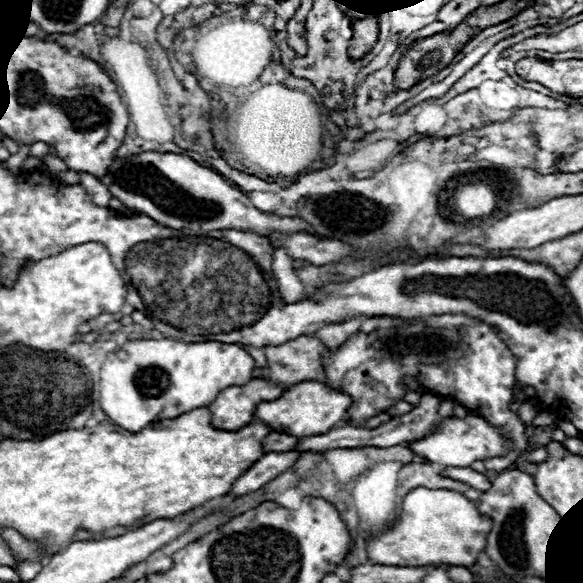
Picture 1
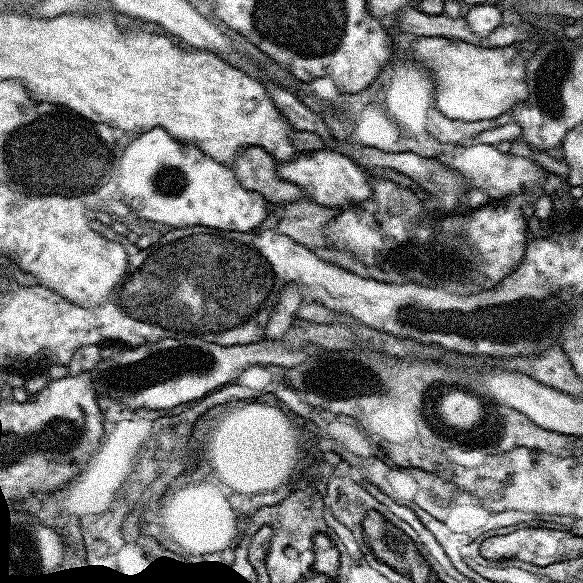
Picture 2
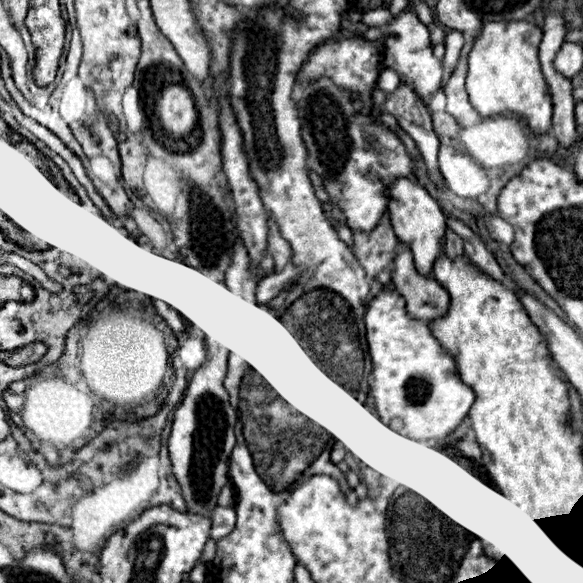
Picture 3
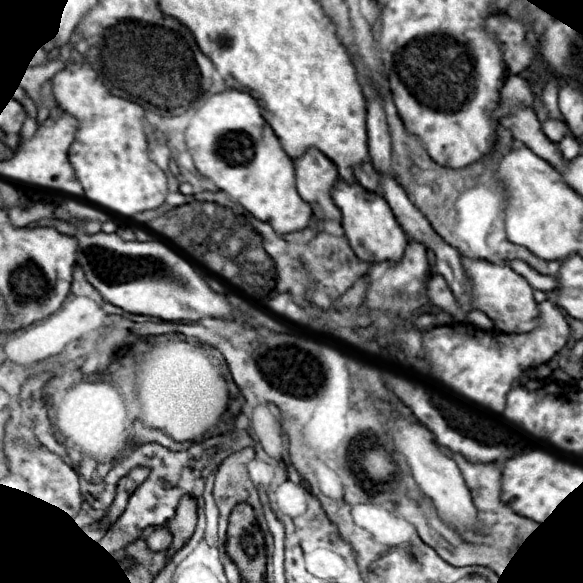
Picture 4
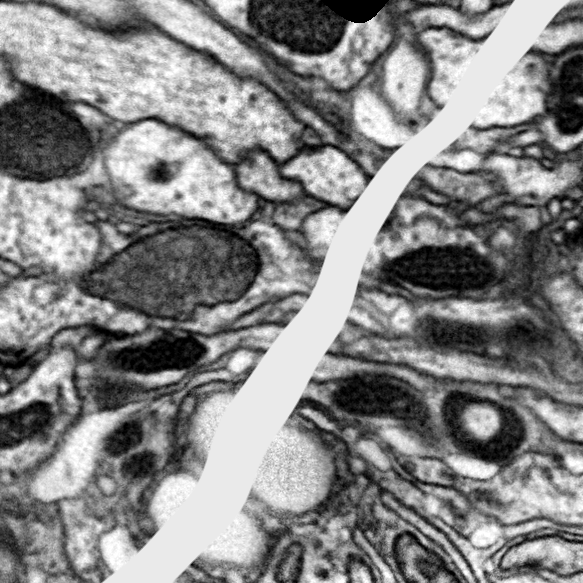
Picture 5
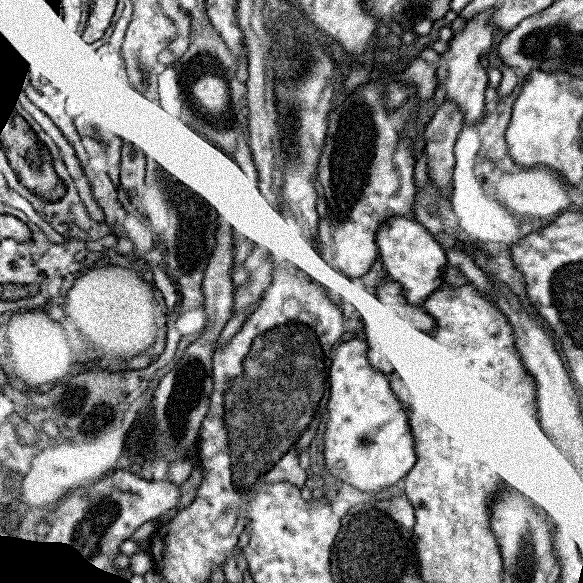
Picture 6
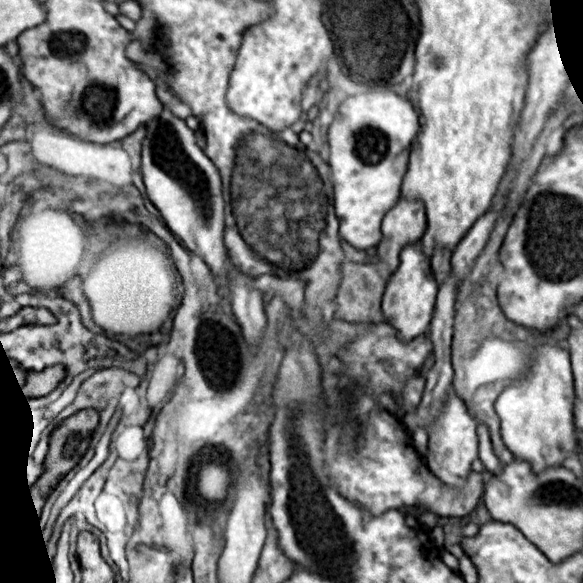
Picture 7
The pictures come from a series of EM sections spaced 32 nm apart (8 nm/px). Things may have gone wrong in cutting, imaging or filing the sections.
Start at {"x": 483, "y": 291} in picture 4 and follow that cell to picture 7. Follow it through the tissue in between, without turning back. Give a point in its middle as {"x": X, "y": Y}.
{"x": 453, "y": 443}

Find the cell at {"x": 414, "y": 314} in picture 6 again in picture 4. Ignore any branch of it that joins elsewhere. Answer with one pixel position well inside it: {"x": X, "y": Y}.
{"x": 315, "y": 176}

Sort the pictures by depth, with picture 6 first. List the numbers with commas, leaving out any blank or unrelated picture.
6, 5, 3, 2, 1, 7, 4

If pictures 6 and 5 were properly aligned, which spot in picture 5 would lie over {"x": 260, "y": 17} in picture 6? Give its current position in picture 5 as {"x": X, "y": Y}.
{"x": 567, "y": 383}

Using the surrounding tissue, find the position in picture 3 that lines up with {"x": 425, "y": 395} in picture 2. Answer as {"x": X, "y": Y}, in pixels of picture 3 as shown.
{"x": 189, "y": 149}

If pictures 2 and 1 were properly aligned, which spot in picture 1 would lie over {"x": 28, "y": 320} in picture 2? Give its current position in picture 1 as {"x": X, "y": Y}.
{"x": 35, "y": 222}

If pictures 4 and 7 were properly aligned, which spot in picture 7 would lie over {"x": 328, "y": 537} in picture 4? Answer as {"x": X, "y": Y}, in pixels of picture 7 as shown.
{"x": 130, "y": 496}

